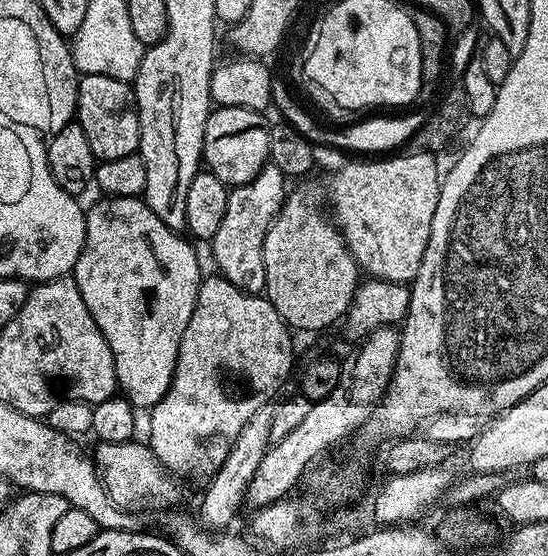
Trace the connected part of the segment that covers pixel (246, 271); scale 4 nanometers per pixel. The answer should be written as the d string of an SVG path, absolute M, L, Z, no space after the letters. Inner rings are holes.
M267 164L261 169L261 174L255 176L242 186L232 187L227 200L227 212L223 212L223 224L219 224L219 232L211 240L213 246L213 262L221 277L225 278L235 288L247 291L248 294L261 294L265 288L265 273L263 272L263 240L275 220L275 216L285 203L287 193L287 179L272 164Z

